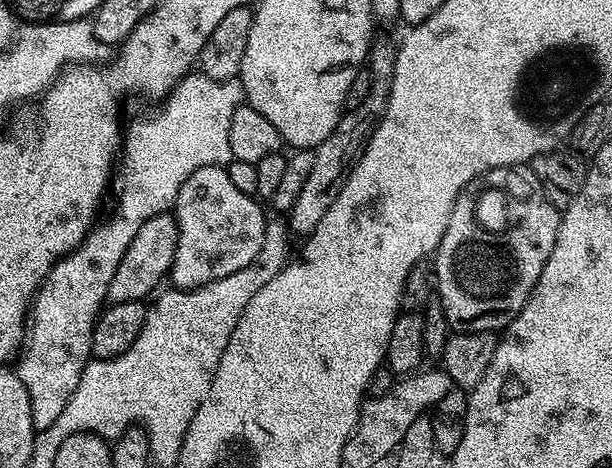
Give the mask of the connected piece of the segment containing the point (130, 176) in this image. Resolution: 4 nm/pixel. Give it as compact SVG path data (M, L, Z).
M194 70L178 81L155 112L136 117L130 128L128 124L112 173L114 209L111 210L110 217L106 221L103 219L95 223L80 247L55 264L32 301L28 339L25 341L24 351L17 357L16 371L20 382L28 386L28 398L32 402L32 422L38 432L48 430L48 426L52 426L52 422L60 418L64 406L68 406L68 398L72 398L72 390L76 390L76 382L80 382L84 366L92 358L90 347L94 323L98 321L100 309L107 303L106 295L112 282L112 274L116 274L116 266L120 266L120 258L124 258L124 250L128 250L128 245L132 243L132 238L136 238L140 226L144 226L148 218L156 218L156 214L167 211L173 205L188 174L200 170L200 166L225 166L234 159L232 146L228 142L228 129L232 126L232 114L245 98L241 79L213 80L201 70Z

